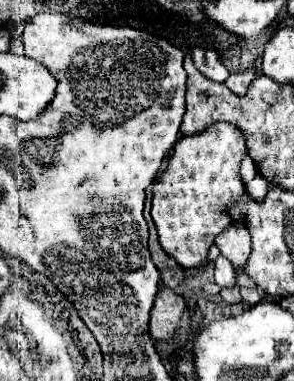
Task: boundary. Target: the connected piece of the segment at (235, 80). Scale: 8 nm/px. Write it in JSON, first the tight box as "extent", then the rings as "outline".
{"extent":[225,69,265,95],"outline":[[[247,69],[247,71],[235,71],[227,77],[225,85],[235,93],[235,95],[245,95],[247,89],[251,87],[251,83],[259,77],[263,77],[265,73],[261,69]]]}

